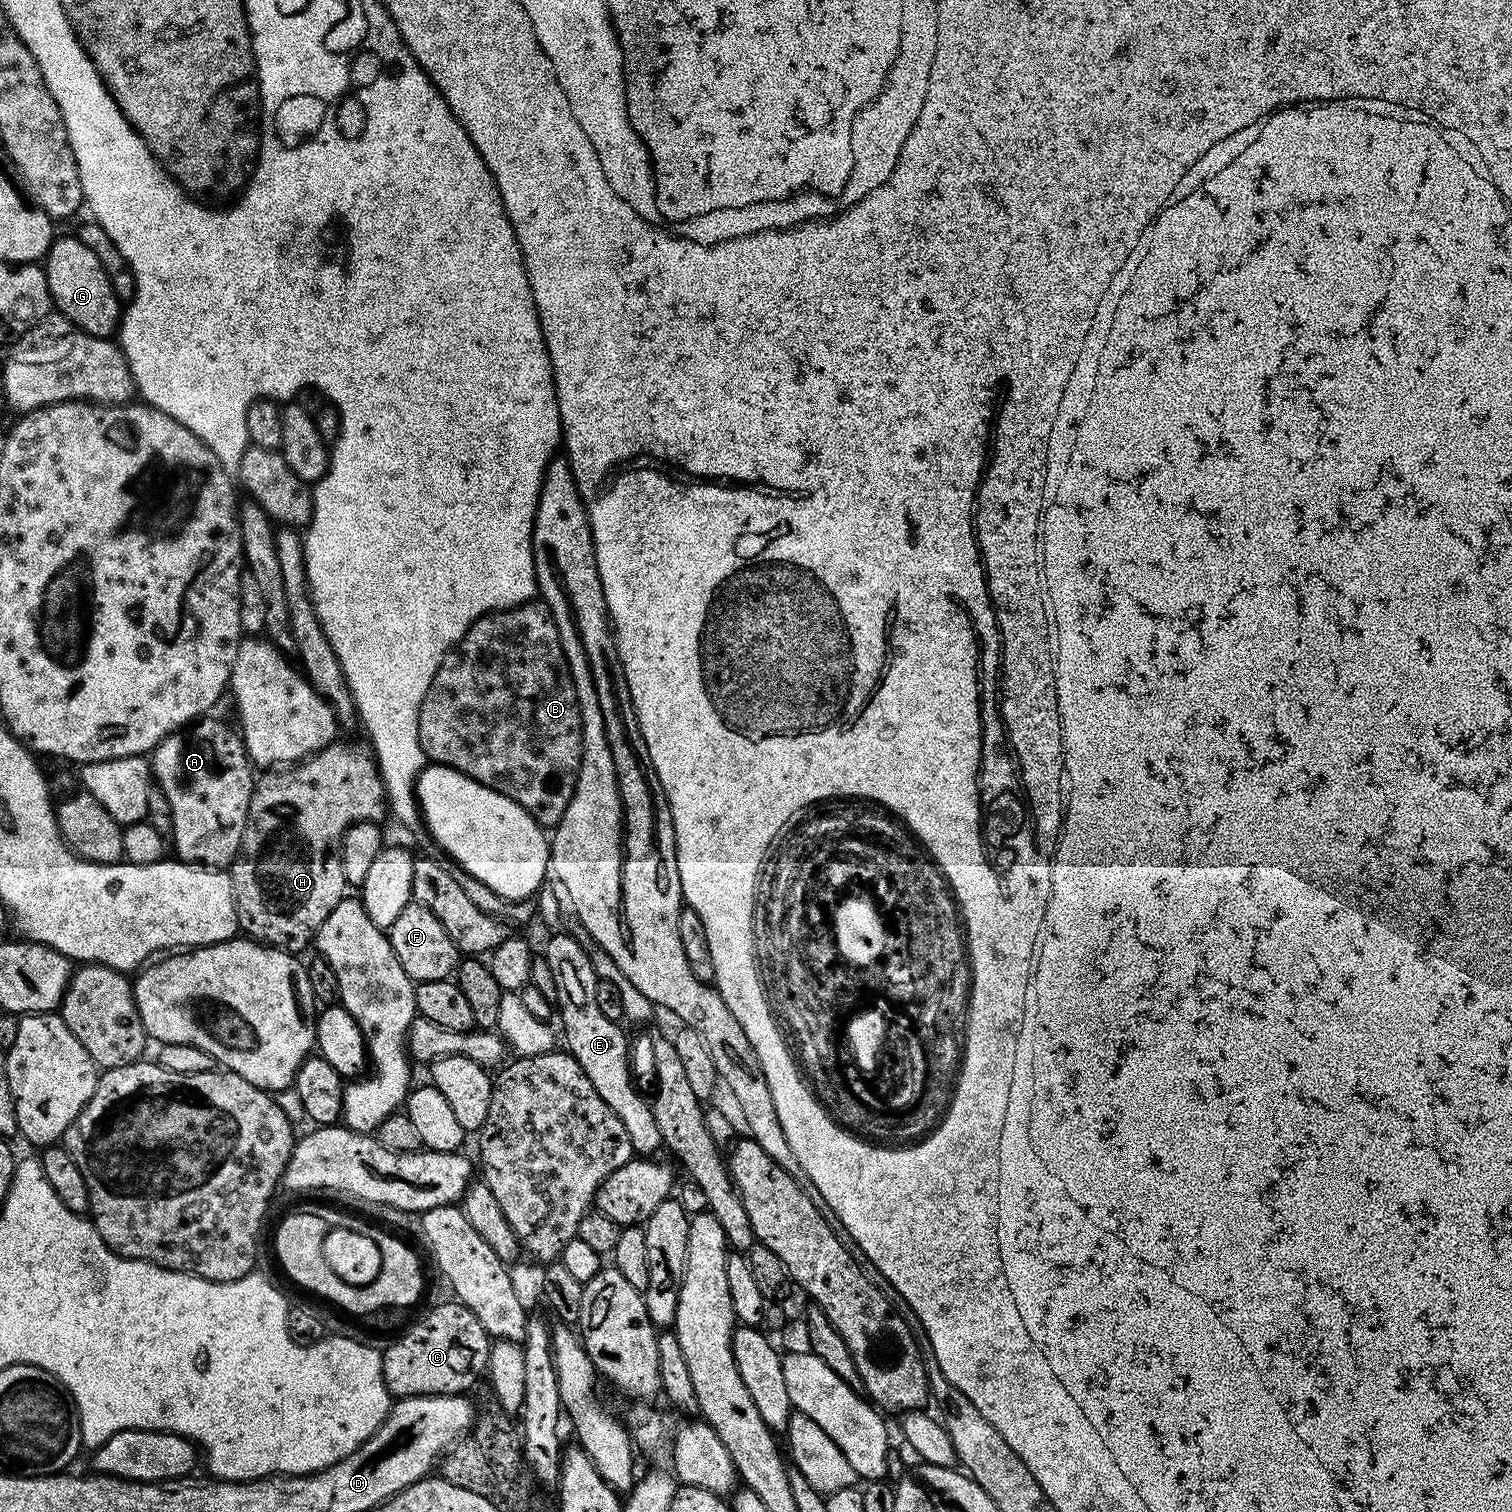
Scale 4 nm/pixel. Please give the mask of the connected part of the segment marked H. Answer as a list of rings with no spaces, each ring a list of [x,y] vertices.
[[[337,742],[326,746],[320,752],[315,752],[308,759],[299,761],[284,772],[281,776],[272,776],[276,774],[264,774],[264,776],[255,781],[252,789],[252,797],[250,798],[250,810],[246,818],[246,830],[242,834],[242,842],[235,860],[230,865],[230,875],[232,878],[232,889],[234,890],[234,902],[236,903],[236,923],[239,931],[245,937],[260,941],[270,948],[280,948],[283,952],[291,952],[293,954],[303,953],[303,948],[313,943],[318,934],[318,930],[322,926],[322,922],[326,922],[326,918],[330,918],[330,910],[334,910],[334,906],[338,906],[338,902],[342,902],[346,898],[346,889],[349,887],[346,878],[342,874],[342,841],[346,830],[355,824],[361,824],[364,820],[373,822],[383,821],[386,816],[386,797],[384,795],[384,780],[380,777],[380,773],[376,767],[376,761],[373,753],[367,747],[359,748],[356,744],[343,744]]]

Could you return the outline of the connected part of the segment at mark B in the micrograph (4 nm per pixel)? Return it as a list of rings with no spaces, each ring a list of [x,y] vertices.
[[[543,602],[519,604],[516,608],[507,608],[501,612],[488,612],[472,623],[470,630],[466,630],[463,638],[444,656],[430,682],[430,690],[426,690],[426,698],[422,698],[422,706],[418,710],[418,738],[425,757],[431,763],[441,764],[466,774],[482,786],[518,802],[522,810],[529,812],[541,828],[555,829],[560,823],[562,814],[566,814],[566,806],[570,806],[576,789],[576,779],[580,773],[580,763],[584,753],[584,723],[580,717],[580,699],[576,693],[576,684],[572,680],[572,671],[568,668],[568,659],[562,650],[558,626],[547,604]]]

